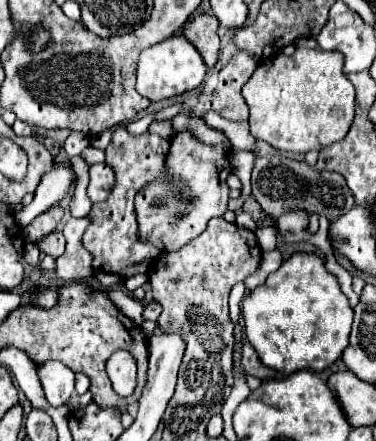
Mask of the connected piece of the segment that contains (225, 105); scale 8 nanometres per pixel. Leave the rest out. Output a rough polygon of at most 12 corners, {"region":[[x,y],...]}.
{"region":[[238,51],[220,69],[218,85],[200,95],[190,117],[216,111],[248,121],[240,91],[258,63]]}

